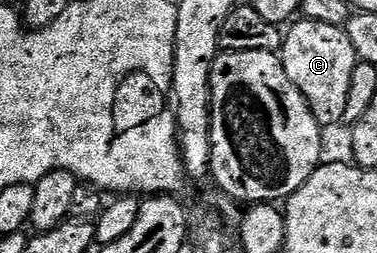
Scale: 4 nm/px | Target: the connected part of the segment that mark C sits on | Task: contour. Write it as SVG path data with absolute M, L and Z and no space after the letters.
M300 18L286 28L281 48L281 58L289 81L301 89L315 120L321 125L339 123L349 91L349 81L356 65L355 50L343 27L318 23Z

